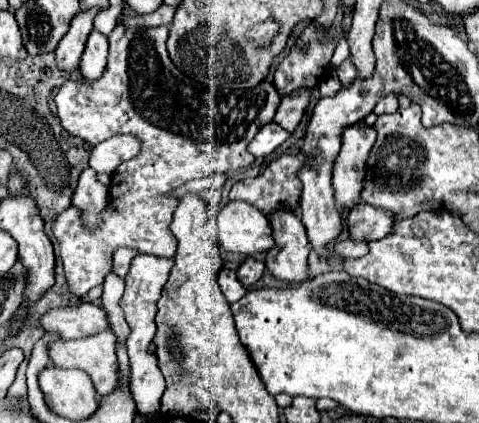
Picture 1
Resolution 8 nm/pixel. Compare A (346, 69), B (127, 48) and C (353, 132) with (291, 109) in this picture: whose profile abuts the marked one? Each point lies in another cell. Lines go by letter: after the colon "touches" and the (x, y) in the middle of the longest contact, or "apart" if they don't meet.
A: apart
B: touches (277, 107)
C: apart

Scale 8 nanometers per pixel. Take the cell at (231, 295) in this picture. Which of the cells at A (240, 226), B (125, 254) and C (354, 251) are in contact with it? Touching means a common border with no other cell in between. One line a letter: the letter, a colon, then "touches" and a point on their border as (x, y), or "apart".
A: apart
B: apart
C: apart

